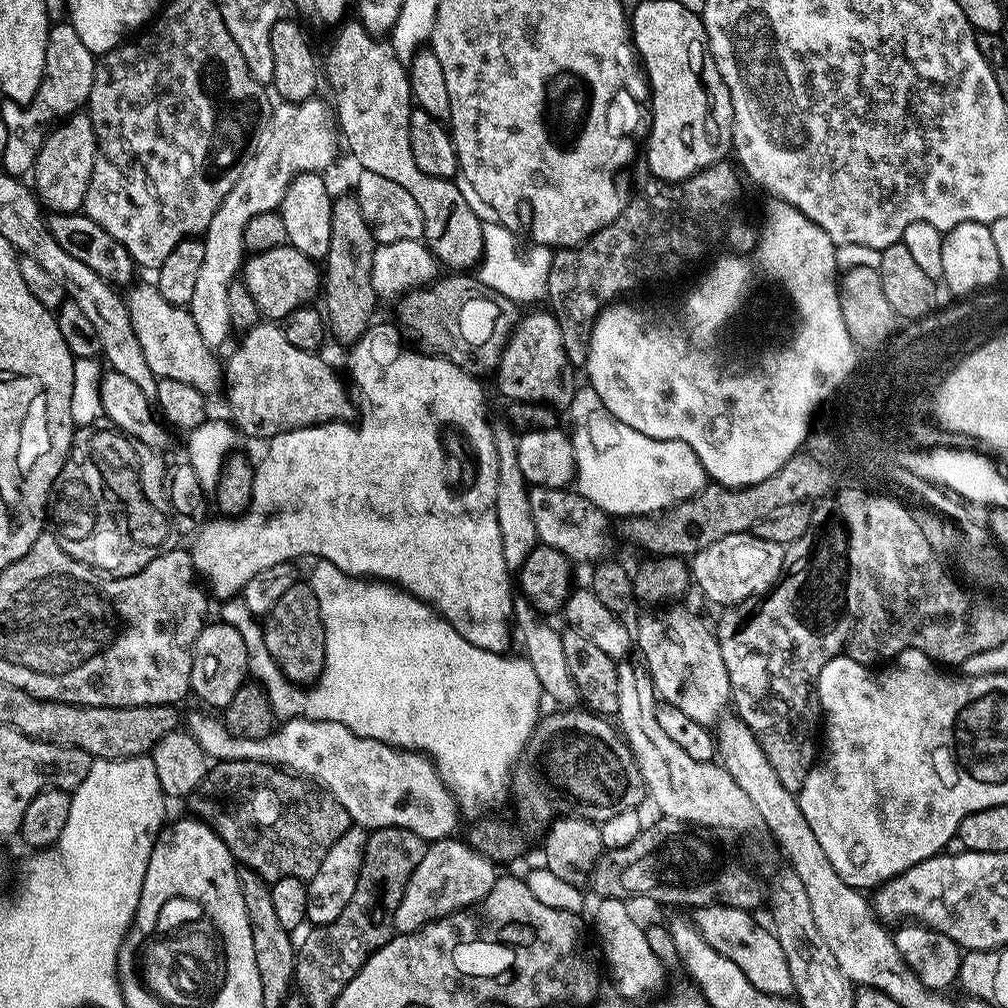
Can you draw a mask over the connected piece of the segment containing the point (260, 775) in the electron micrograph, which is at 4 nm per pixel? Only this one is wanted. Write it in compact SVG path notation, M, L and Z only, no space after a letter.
M222 760L213 763L209 767L208 773L204 775L204 783L191 796L187 797L186 804L188 804L189 810L192 811L189 813L195 819L204 824L211 824L213 830L218 834L218 838L222 838L222 842L230 850L230 854L237 865L254 870L261 878L269 882L282 878L298 878L305 882L312 880L314 874L318 874L318 866L322 866L322 858L326 858L326 850L330 850L330 846L334 846L334 842L338 838L342 838L342 834L346 834L348 828L353 827L352 819L346 814L344 807L337 804L336 799L329 792L305 782L301 777L287 770L266 766L262 762L250 762L249 760Z

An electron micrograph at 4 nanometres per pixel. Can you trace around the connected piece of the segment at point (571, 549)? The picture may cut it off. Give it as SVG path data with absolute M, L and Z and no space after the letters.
M537 484L529 487L528 501L530 518L534 518L534 530L540 544L558 550L568 561L577 565L578 563L591 565L613 555L614 528L608 525L610 523L608 513L594 506L594 502L590 502L579 492L571 487L548 488L544 484Z

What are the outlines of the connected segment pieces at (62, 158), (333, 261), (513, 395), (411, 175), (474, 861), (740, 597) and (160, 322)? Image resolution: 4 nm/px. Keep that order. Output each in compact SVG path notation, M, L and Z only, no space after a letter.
M81 110L72 116L65 116L48 133L36 159L34 192L39 203L52 212L79 213L84 207L96 158L96 135L87 111Z
M337 195L332 201L332 221L330 222L330 246L328 253L324 255L322 261L322 300L324 296L323 311L326 313L326 324L344 346L355 344L358 338L373 323L372 311L378 305L378 297L374 286L370 282L370 266L372 265L372 252L376 248L377 242L372 237L370 226L366 218L362 218L362 206L358 206L355 195Z
M551 311L528 312L519 317L508 344L500 356L500 362L494 369L496 384L505 396L505 401L521 400L549 404L557 410L567 409L572 402L574 383L572 384L573 365L566 358L562 346L562 334L558 322Z
M352 19L341 23L335 29L336 37L333 38L328 53L325 56L323 53L322 56L322 72L326 77L326 84L332 87L331 103L334 105L334 119L338 125L339 135L343 143L344 140L348 143L349 154L361 164L359 167L363 171L382 174L382 178L390 178L390 182L410 190L414 202L418 202L418 210L422 210L423 243L427 244L428 249L443 267L444 264L448 267L445 269L475 269L483 254L483 225L479 214L468 205L469 197L465 189L455 179L443 180L430 174L422 174L422 170L418 170L414 162L414 150L410 150L410 114L414 101L405 61L397 58L387 39L368 32L359 19Z
M457 838L433 840L425 847L422 862L410 874L410 882L406 882L406 894L402 894L402 902L398 902L398 910L394 914L394 928L397 933L416 932L431 920L441 920L459 908L468 908L478 903L494 886L498 875L497 865L472 847Z
M739 532L738 534L726 534L726 538L718 538L718 542L710 542L710 546L706 546L706 550L698 550L698 554L691 557L690 560L690 580L693 585L700 587L700 592L712 604L728 604L724 606L736 606L732 604L740 604L743 600L748 600L751 596L755 598L763 597L765 594L772 591L777 580L780 579L784 571L784 553L786 551L785 545L778 542L766 542L766 538L758 538L753 536L751 532Z
M152 282L133 283L127 292L128 317L134 326L138 346L142 346L142 358L146 358L146 366L150 366L153 376L161 380L174 378L174 382L186 382L186 386L194 386L194 390L205 394L221 391L221 361L216 361L217 353L202 342L198 326L194 326L194 318L187 307L166 302Z

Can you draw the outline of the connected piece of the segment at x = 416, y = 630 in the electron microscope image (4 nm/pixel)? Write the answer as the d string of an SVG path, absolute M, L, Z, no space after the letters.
M317 559L315 564L316 580L314 579L314 587L318 598L318 606L320 607L322 626L324 627L324 668L320 671L320 677L316 679L316 683L311 685L311 687L307 688L291 684L281 674L280 667L270 658L270 652L266 650L264 645L264 629L261 621L252 615L252 611L246 607L243 599L225 599L223 601L224 609L221 610L219 616L223 623L234 626L234 630L238 630L238 634L242 634L242 642L246 642L246 650L248 651L248 671L251 679L264 687L264 692L270 698L270 706L277 717L284 720L303 718L306 720L338 722L359 736L374 738L378 742L390 745L392 748L418 752L427 756L432 761L433 766L435 766L436 773L440 775L444 785L455 796L459 811L463 815L465 812L472 819L472 822L479 821L483 817L480 815L487 808L492 808L495 804L502 803L504 799L507 801L510 796L512 770L515 768L516 762L519 760L520 754L530 738L530 734L536 729L537 720L542 715L540 700L542 701L544 691L538 682L538 674L534 674L534 666L530 666L527 658L519 658L520 660L512 661L511 655L482 650L478 646L466 642L466 638L462 638L462 634L458 634L458 630L454 630L454 626L450 626L450 622L445 620L431 604L425 604L417 596L411 596L408 592L387 582L381 582L375 578L348 576L342 570L338 570L338 566L334 566L329 560Z

